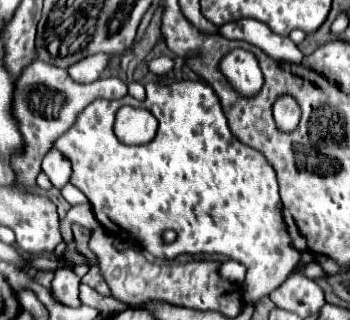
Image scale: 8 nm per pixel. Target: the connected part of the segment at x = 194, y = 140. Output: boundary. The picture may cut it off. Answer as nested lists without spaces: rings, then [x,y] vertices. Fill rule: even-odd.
[[[179,81],[171,85],[147,83],[147,99],[137,101],[129,95],[107,101],[97,99],[87,105],[67,133],[55,139],[53,149],[61,151],[73,165],[71,183],[81,189],[91,201],[95,219],[103,229],[119,241],[133,241],[157,259],[169,261],[179,255],[225,255],[243,263],[247,268],[242,284],[243,298],[247,303],[269,295],[281,281],[285,281],[299,261],[299,251],[289,245],[287,225],[281,213],[279,183],[273,165],[257,149],[241,143],[233,133],[223,115],[219,97],[203,81]],[[123,105],[143,107],[155,115],[159,129],[153,141],[145,145],[123,145],[115,133],[115,113]],[[173,229],[177,241],[163,245],[161,233]]]

